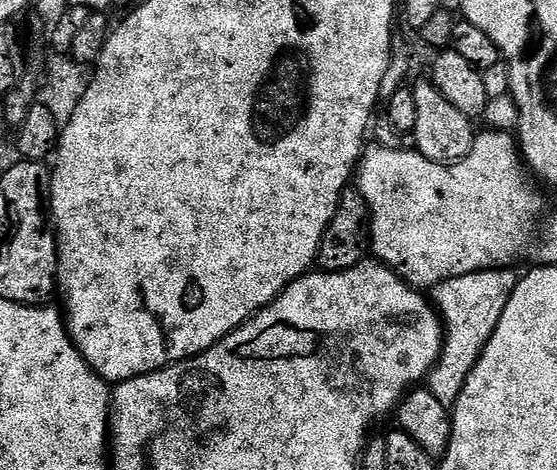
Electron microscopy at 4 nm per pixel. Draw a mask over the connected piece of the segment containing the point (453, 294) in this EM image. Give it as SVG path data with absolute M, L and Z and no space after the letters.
M514 268L504 270L481 270L468 276L456 276L456 280L444 280L433 287L432 301L442 315L448 333L444 338L444 349L438 365L428 375L428 388L440 404L453 408L462 392L470 373L480 360L486 345L496 332L504 308L516 288L519 271Z

